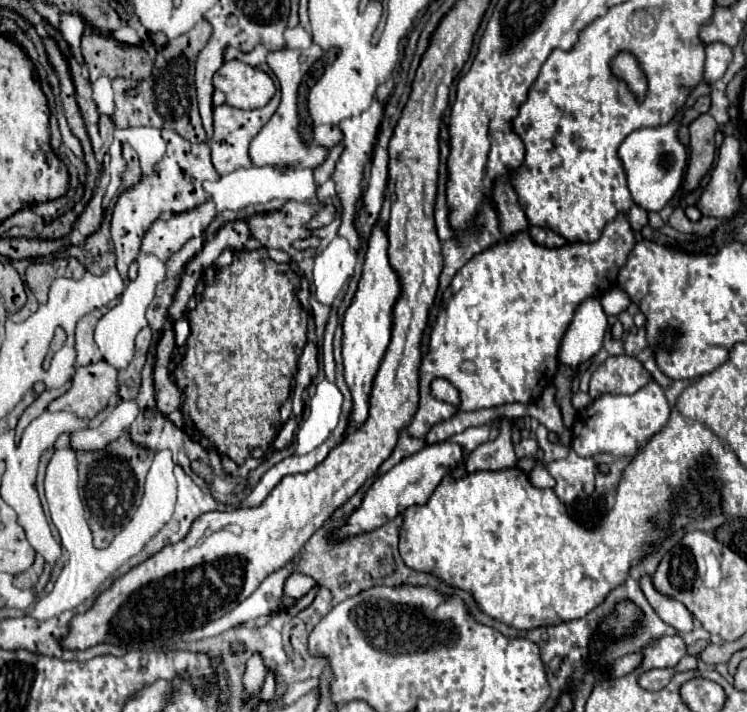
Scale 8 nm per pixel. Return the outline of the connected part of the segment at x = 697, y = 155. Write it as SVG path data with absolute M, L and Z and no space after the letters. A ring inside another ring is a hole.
M708 113L700 115L696 121L690 123L690 161L688 161L688 169L682 185L684 195L698 189L700 181L712 167L714 151L716 151L716 145L714 145L716 129L718 125L714 117Z

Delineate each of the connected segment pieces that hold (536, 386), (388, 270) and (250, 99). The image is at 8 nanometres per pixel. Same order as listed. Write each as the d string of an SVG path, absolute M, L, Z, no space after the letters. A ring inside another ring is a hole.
M626 215L608 223L596 243L574 243L560 249L546 249L536 245L528 233L518 233L512 241L504 239L492 249L474 255L452 279L432 325L428 353L420 367L420 409L406 433L410 437L424 437L436 423L448 421L456 411L478 411L498 407L504 403L534 403L542 391L552 383L558 369L558 349L574 311L588 297L600 297L616 285L620 267L626 263L636 239ZM432 379L448 379L460 393L460 405L454 407L430 395Z
M380 225L374 227L368 253L364 261L362 279L356 291L356 297L352 305L348 307L344 321L342 321L342 359L344 359L344 379L346 385L352 391L354 407L350 413L350 427L358 429L368 419L368 407L370 407L370 389L372 381L376 377L376 371L380 367L380 361L386 353L386 347L390 343L390 331L392 331L392 307L400 295L400 279L396 277L396 271L388 263L388 237L382 231Z
M226 61L214 75L214 87L226 95L226 103L236 109L264 107L276 87L272 79L258 67L242 61Z

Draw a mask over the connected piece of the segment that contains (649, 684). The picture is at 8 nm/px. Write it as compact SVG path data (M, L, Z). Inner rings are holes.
M652 669L652 671L640 675L640 685L642 685L644 689L658 691L658 689L662 689L664 685L668 685L670 679L672 679L672 671L670 671L670 669Z

